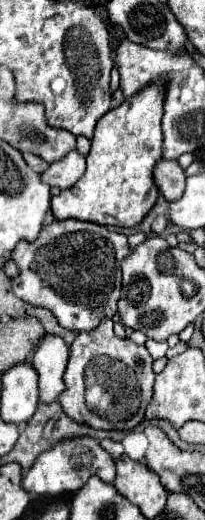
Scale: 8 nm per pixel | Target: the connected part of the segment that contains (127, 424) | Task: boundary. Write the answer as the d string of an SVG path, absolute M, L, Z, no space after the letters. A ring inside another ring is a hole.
M104 319L98 329L78 333L70 345L70 361L64 373L66 391L60 395L60 405L76 423L92 425L94 429L134 429L142 419L152 399L154 385L154 359L144 345L114 335L112 321ZM84 369L84 371L80 371Z

